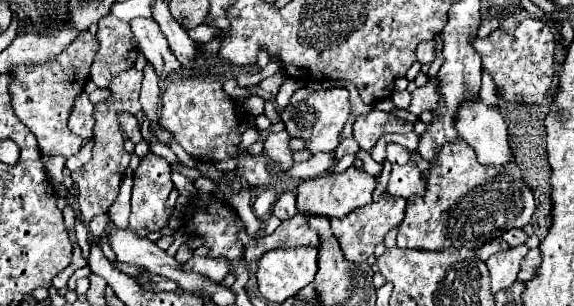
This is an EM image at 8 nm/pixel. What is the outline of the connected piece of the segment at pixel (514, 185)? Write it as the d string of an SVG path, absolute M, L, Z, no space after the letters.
M459 138L459 142L447 142L437 158L439 162L435 162L425 174L425 194L413 198L407 206L405 220L397 234L399 248L443 250L451 246L467 246L475 250L507 230L523 228L531 222L535 198L531 188L523 182L513 154L507 166L483 166L475 160L475 150Z

